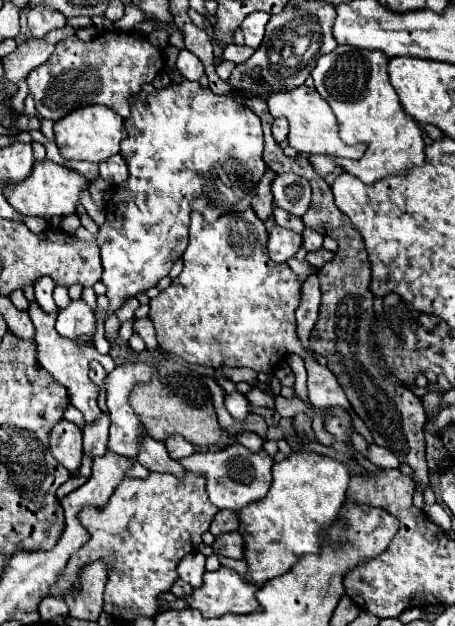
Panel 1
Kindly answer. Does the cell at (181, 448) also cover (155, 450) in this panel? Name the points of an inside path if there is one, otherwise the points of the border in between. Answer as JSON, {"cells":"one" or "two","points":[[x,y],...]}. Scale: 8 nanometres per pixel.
{"cells":"two","points":[[165,442],[165,447],[167,448],[167,451],[169,452],[171,459],[174,459],[175,461],[179,462]]}

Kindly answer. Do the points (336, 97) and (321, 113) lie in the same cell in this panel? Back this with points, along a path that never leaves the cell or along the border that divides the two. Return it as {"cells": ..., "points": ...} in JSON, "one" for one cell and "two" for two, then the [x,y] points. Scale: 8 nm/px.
{"cells":"two","points":[[314,88],[329,103],[333,113],[335,113],[341,139],[348,144],[357,144],[358,142],[367,144],[367,150],[360,159],[334,158]]}

